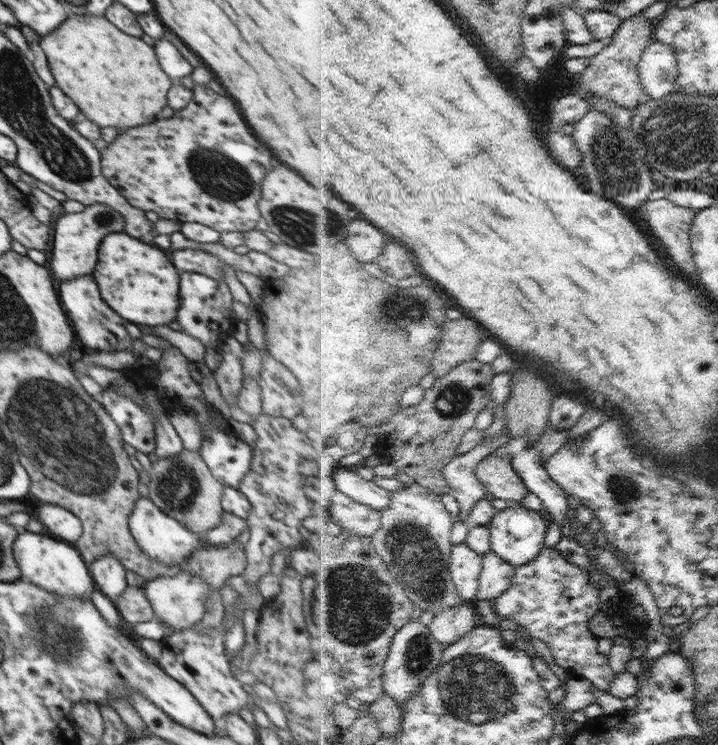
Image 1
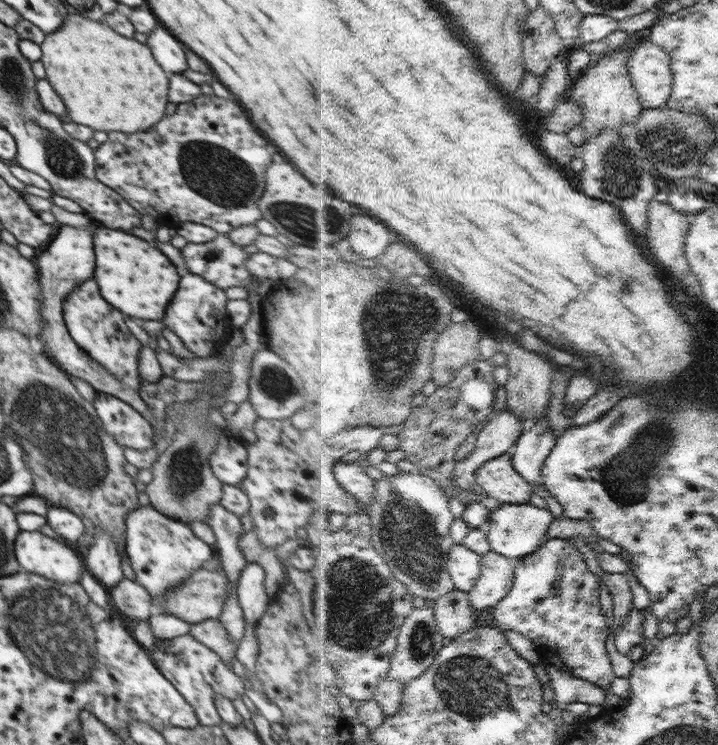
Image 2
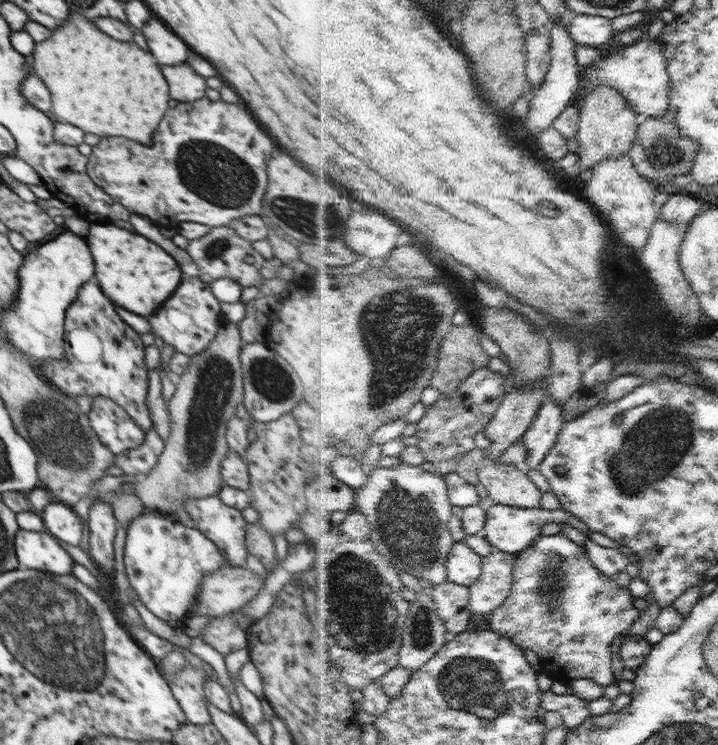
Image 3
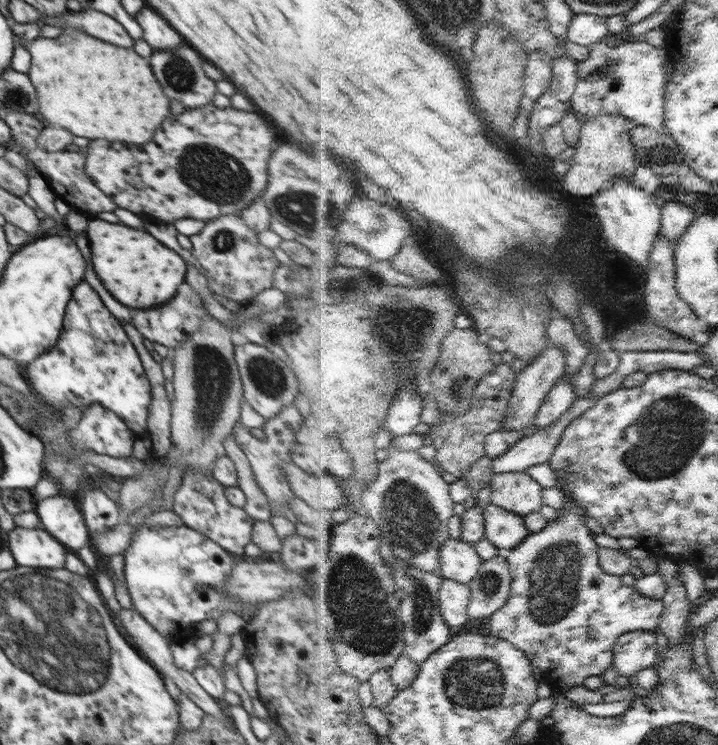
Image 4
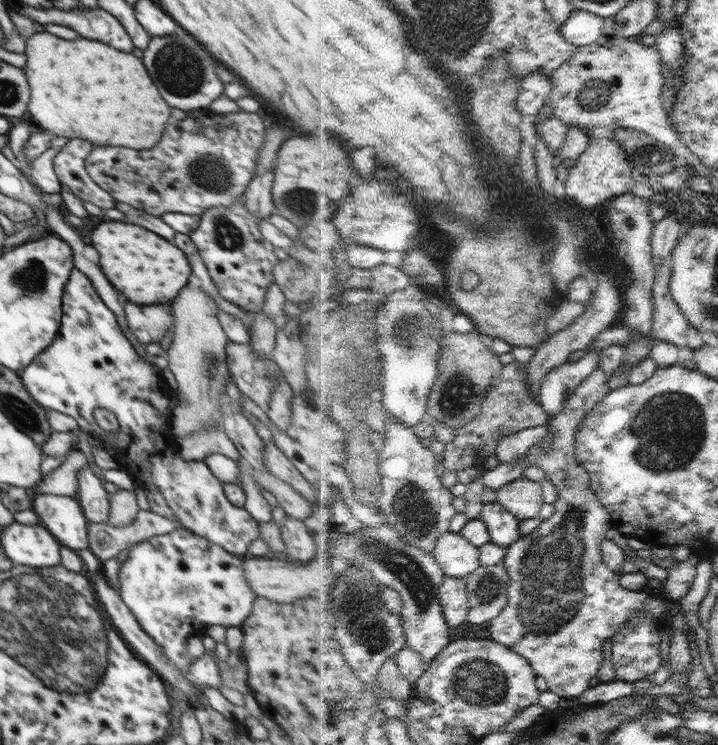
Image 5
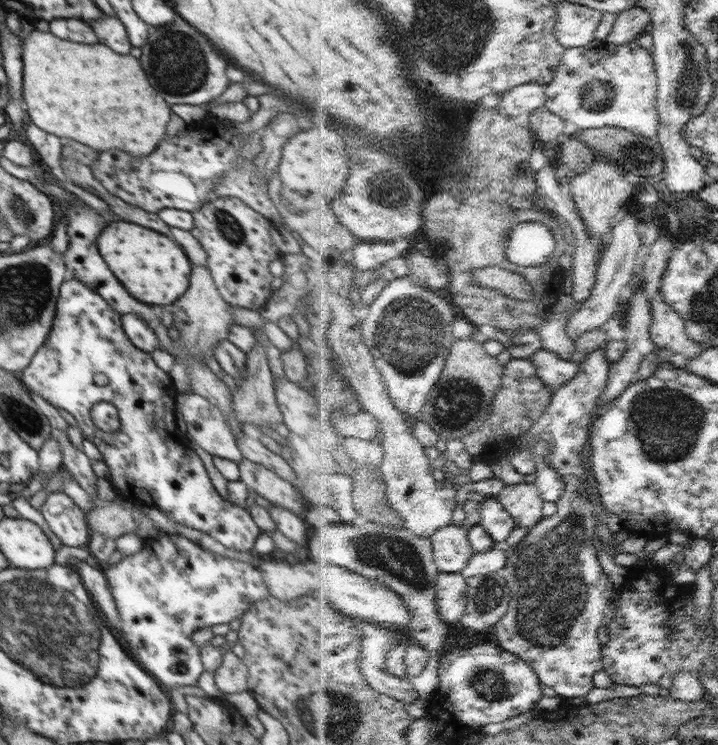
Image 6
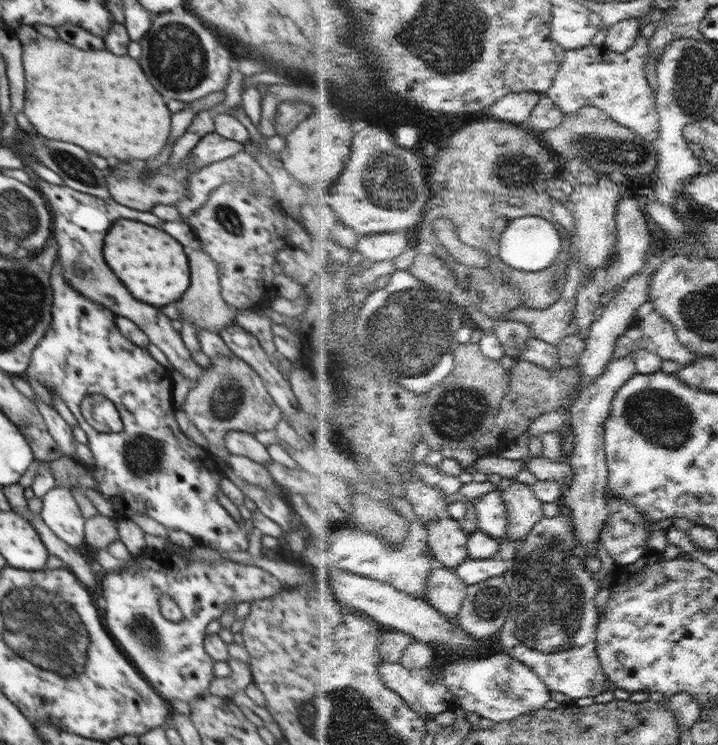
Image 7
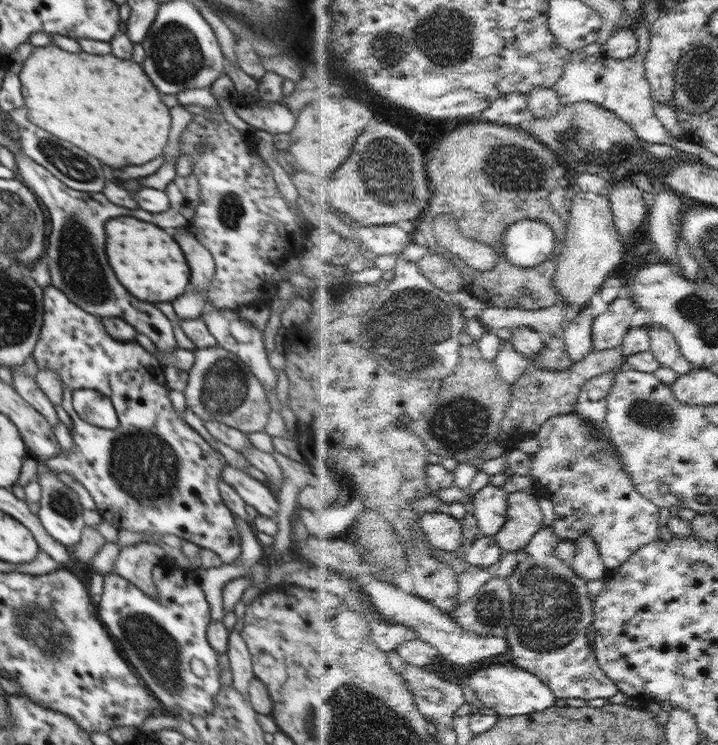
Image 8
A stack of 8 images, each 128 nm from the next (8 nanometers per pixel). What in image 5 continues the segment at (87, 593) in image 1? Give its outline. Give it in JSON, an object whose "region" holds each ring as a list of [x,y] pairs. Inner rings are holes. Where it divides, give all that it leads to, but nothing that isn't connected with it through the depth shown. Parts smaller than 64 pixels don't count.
{"region":[[[14,522],[8,528],[4,528],[1,538],[6,556],[16,564],[24,564],[24,566],[32,566],[32,568],[44,568],[44,566],[58,566],[61,564],[61,544],[42,526],[32,528],[32,526],[24,526],[24,524]]]}

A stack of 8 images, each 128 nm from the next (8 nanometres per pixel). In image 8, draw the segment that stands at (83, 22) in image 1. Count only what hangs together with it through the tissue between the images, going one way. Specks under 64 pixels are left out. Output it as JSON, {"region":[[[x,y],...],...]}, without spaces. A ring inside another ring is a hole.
{"region":[[[50,44],[34,47],[18,75],[30,123],[76,144],[108,166],[142,166],[162,154],[168,142],[170,110],[134,60],[72,54]]]}

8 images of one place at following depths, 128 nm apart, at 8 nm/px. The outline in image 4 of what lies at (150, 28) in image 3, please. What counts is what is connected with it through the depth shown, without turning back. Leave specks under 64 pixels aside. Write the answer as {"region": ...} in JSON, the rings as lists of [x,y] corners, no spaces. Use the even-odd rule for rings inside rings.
{"region":[[[144,8],[138,16],[136,16],[138,24],[144,30],[144,40],[154,48],[154,50],[172,50],[182,46],[182,38],[180,34],[154,10]]]}

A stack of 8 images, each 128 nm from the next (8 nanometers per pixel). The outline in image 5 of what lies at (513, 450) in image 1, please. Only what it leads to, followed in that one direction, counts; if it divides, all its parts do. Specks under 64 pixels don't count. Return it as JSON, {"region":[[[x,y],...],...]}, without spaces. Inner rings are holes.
{"region":[[[525,477],[503,486],[497,491],[496,500],[520,520],[538,517],[546,504],[543,483]]]}

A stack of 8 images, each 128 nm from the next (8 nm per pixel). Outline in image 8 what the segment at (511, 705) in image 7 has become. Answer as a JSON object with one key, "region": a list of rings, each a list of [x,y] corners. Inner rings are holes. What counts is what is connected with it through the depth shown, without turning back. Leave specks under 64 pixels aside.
{"region":[[[514,662],[475,669],[471,674],[467,674],[467,678],[461,683],[471,686],[484,706],[497,711],[499,717],[531,715],[548,710],[559,701],[551,686],[544,682],[543,678]]]}

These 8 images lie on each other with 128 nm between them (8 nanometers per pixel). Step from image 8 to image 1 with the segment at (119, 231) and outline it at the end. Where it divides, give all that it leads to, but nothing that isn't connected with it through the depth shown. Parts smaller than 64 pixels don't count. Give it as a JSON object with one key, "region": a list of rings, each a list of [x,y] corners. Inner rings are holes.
{"region":[[[110,234],[100,244],[94,278],[102,300],[120,316],[138,326],[168,325],[177,318],[178,272],[166,254],[128,234]]]}

